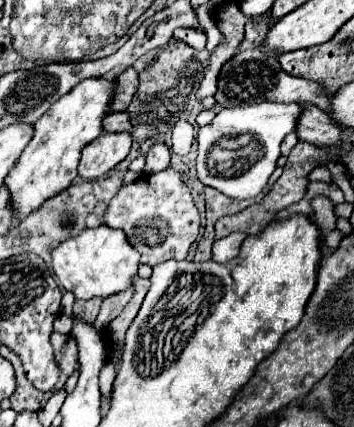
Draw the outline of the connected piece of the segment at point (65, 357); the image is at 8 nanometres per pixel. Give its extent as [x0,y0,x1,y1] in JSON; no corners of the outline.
[51,332,79,386]

